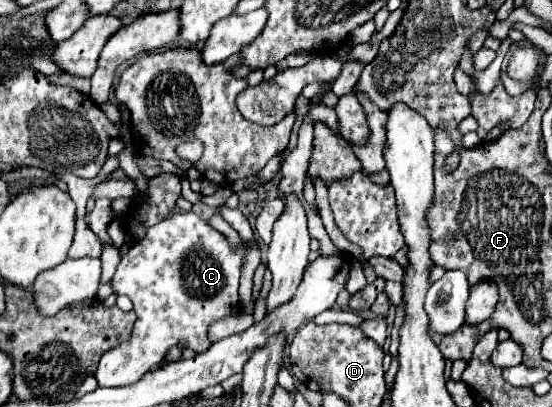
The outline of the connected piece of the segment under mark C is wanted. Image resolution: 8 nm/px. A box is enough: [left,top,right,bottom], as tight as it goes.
[94,211,244,387]

